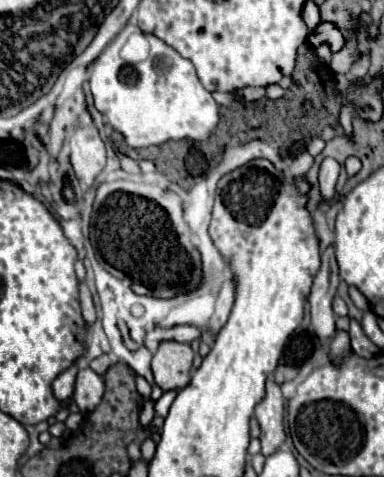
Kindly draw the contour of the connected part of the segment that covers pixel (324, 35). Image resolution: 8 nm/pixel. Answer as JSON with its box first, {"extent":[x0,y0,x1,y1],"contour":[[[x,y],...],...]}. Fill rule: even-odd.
{"extent":[308,22,345,52],"contour":[[[320,22],[316,26],[316,30],[308,36],[308,42],[312,46],[320,46],[322,43],[327,43],[332,52],[338,52],[345,45],[345,39],[341,31],[332,23]]]}

